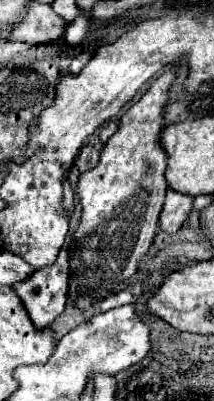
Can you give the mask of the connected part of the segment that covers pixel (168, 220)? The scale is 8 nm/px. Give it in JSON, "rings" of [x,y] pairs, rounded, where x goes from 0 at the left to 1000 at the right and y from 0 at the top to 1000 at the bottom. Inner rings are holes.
{"rings":[[[780,471],[762,526],[743,541],[743,571],[780,586],[827,581],[846,571],[855,551],[874,546],[874,536],[893,531],[893,506],[902,506],[902,496],[883,496],[874,486],[846,486],[808,471]]]}

